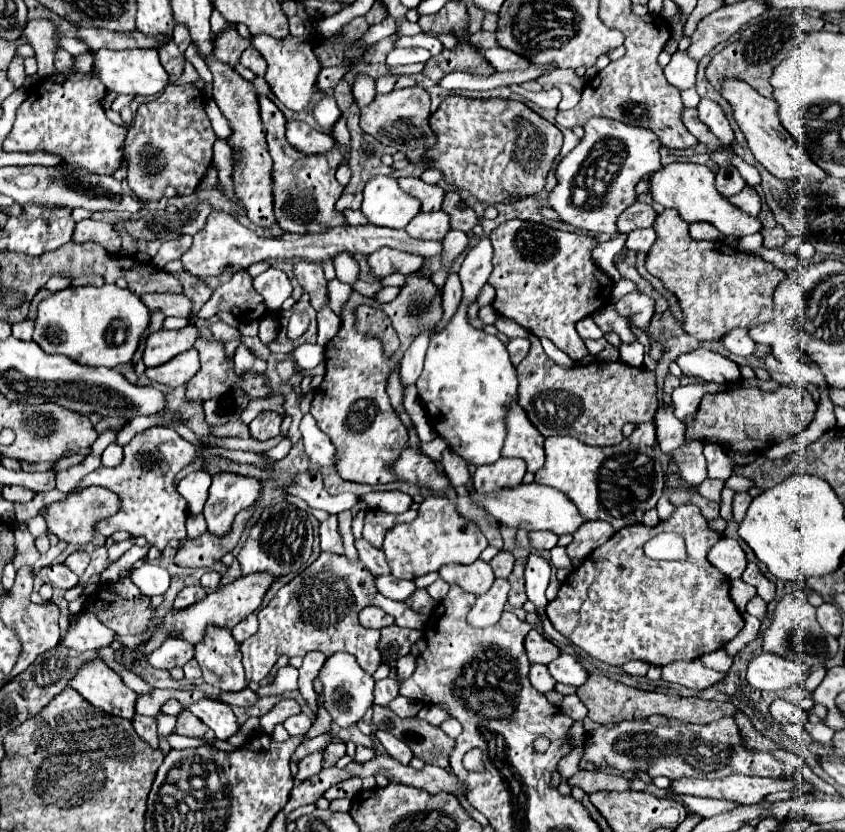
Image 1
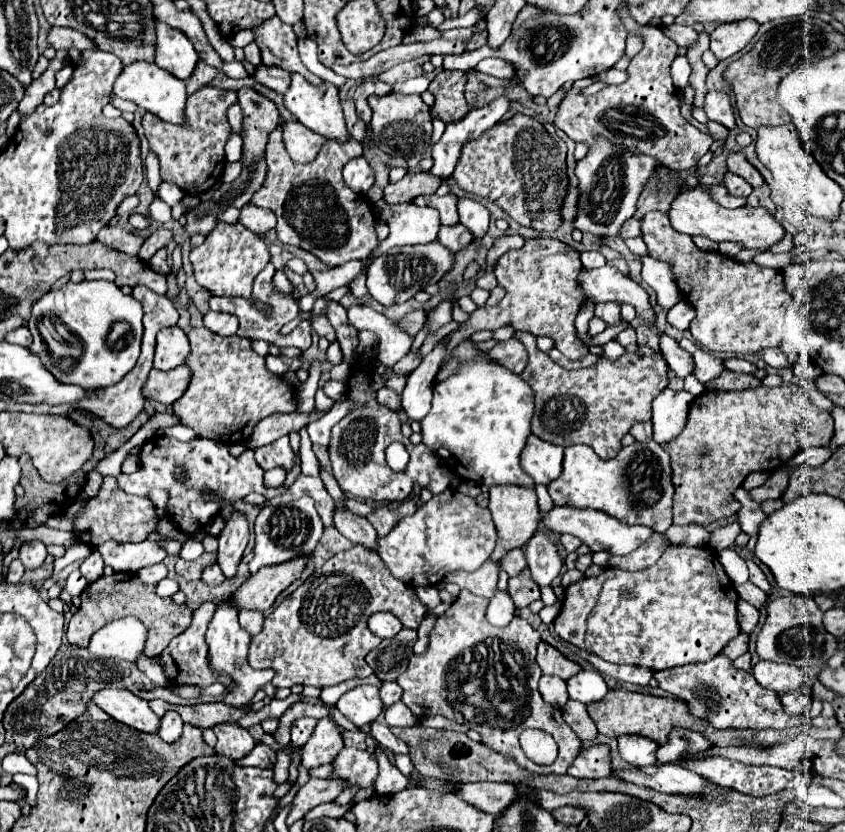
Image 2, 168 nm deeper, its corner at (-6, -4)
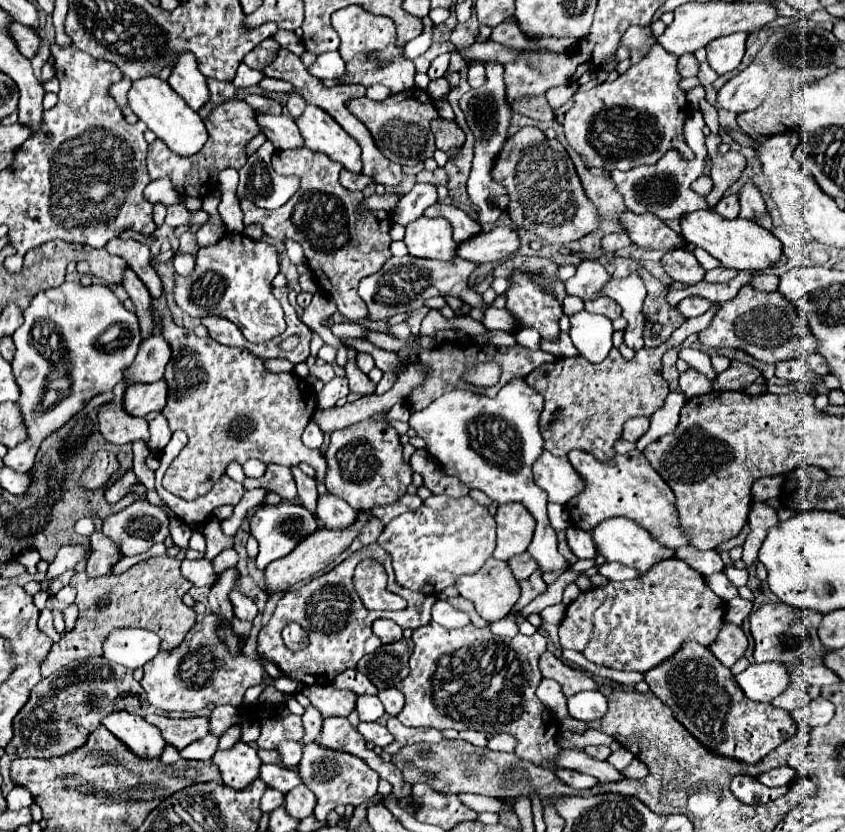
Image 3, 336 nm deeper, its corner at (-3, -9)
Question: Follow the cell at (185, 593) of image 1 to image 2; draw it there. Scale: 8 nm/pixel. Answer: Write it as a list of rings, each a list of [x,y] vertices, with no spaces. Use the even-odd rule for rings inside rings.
[[[203,602],[195,612],[193,612],[193,620],[191,624],[187,626],[185,632],[181,632],[179,636],[175,636],[171,640],[171,644],[167,646],[167,650],[163,650],[161,654],[161,664],[163,664],[163,670],[165,670],[165,676],[169,678],[169,684],[167,688],[171,688],[175,692],[175,688],[179,684],[197,684],[197,686],[207,686],[207,684],[213,684],[213,682],[221,682],[225,686],[231,684],[231,680],[227,676],[219,676],[215,672],[209,670],[207,666],[207,644],[205,644],[205,630],[211,622],[215,614],[215,604],[213,602]]]

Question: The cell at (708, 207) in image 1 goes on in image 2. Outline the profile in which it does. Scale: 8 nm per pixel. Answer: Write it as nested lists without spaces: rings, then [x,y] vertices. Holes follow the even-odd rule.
[[[695,186],[687,192],[681,192],[673,198],[671,210],[669,210],[671,226],[677,232],[689,234],[689,236],[705,236],[715,242],[741,242],[745,248],[757,248],[757,250],[769,250],[775,242],[779,242],[785,234],[783,226],[765,210],[765,208],[753,208],[743,206],[737,210],[727,210],[719,202],[715,202],[705,186]]]

